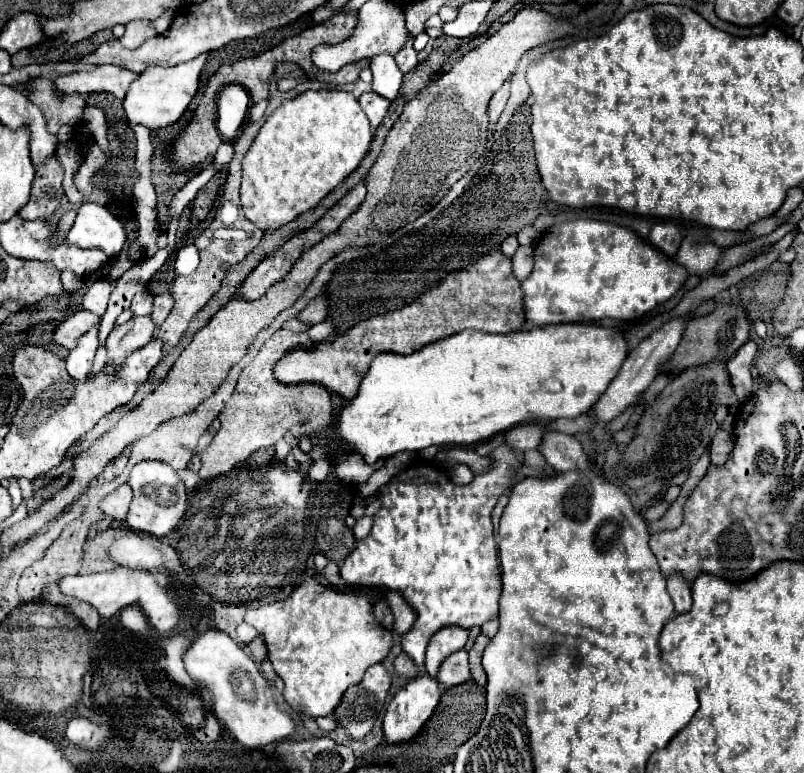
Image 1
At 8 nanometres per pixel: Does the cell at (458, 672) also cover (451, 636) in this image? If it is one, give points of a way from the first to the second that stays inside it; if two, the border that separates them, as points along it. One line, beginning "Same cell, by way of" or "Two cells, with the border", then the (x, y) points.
Two cells, with the border (436, 679), (440, 665), (448, 657), (451, 657), (452, 653), (456, 653), (456, 651), (464, 648)

